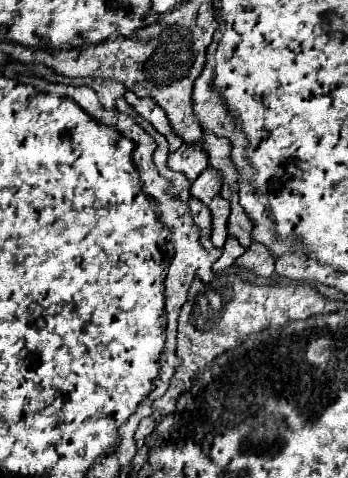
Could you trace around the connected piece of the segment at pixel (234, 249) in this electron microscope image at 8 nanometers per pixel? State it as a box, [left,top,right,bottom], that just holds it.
[212,238,244,274]

